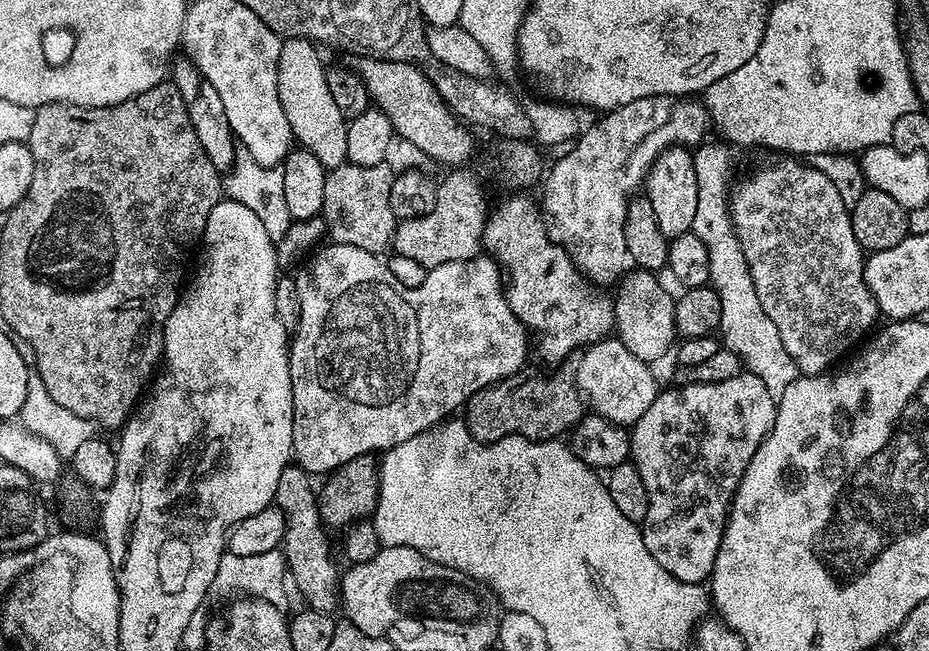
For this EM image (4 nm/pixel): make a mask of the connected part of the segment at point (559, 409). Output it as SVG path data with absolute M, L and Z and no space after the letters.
M572 353L557 365L549 378L546 376L508 377L488 388L483 388L468 400L462 419L471 436L483 444L493 444L504 437L520 436L531 440L551 440L575 427L586 412L586 404L577 386L579 353Z

